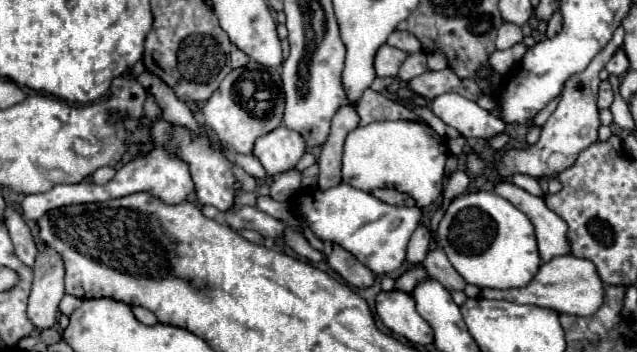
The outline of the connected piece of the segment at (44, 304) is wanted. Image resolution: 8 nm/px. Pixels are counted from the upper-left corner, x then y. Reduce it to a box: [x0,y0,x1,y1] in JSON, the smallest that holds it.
[27,247,65,329]

